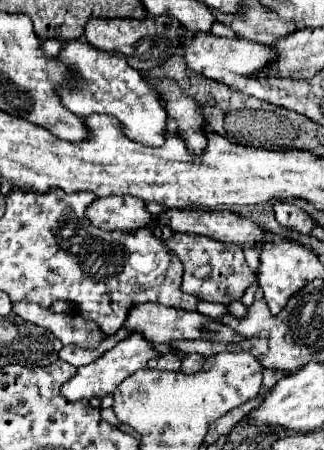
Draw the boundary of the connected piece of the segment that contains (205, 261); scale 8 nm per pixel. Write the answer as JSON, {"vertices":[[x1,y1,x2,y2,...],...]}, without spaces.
{"vertices":[[176,232,168,242,168,250,174,252,184,264,184,280,182,290,198,296,200,300,230,304,232,300,242,298,244,290,256,282,256,274,248,268,244,260,242,246,238,244,222,244,218,240,194,234]]}

